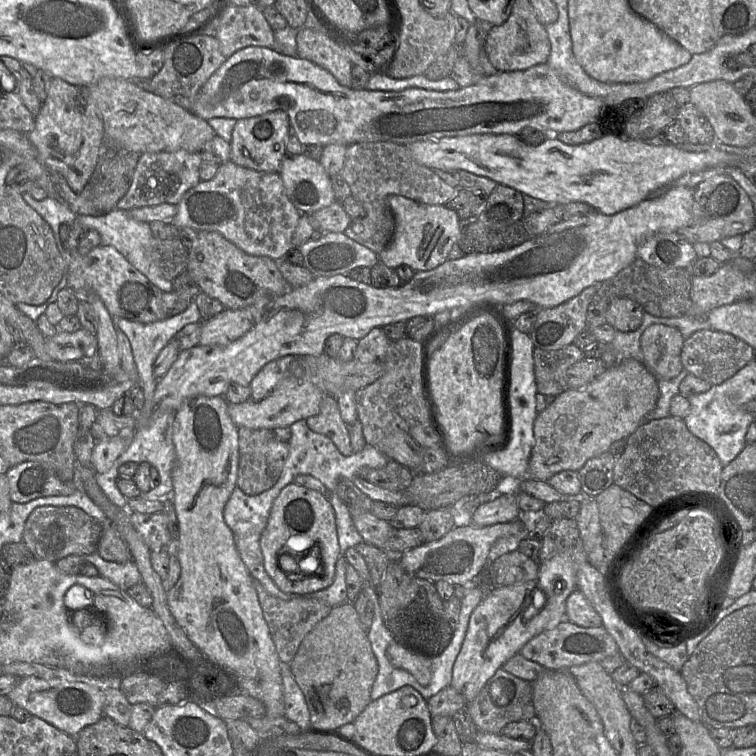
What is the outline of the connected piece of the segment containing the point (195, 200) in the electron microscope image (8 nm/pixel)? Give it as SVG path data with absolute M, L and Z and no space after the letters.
M228 161L220 165L215 177L188 190L177 204L177 214L172 224L177 228L192 228L196 231L213 231L220 233L247 254L266 256L275 261L285 257L293 248L292 236L302 213L293 205L286 195L279 173L260 172L242 167Z

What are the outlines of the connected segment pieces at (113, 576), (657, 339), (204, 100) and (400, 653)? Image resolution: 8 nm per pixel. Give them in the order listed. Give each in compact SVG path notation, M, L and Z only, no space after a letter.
M97 552L84 556L85 562L93 564L100 576L110 580L120 589L126 591L135 584L142 582L141 574L132 560L117 563L104 560Z
M652 324L645 329L640 338L643 353L643 364L657 379L672 379L683 370L681 352L684 337L674 327L663 324Z
M249 46L236 51L225 60L202 86L190 111L207 121L216 117L239 120L282 110L288 114L290 126L302 144L326 146L379 141L409 145L416 141L472 134L517 135L526 127L558 134L598 122L610 106L612 105L605 106L601 99L587 96L569 85L548 63L537 64L521 71L499 71L495 75L482 77L473 85L449 91L421 88L372 91L343 86L328 70L309 60L289 57L267 47Z
M397 641L391 642L386 654L393 667L412 674L420 685L427 686L430 683L432 678L431 658L408 649Z

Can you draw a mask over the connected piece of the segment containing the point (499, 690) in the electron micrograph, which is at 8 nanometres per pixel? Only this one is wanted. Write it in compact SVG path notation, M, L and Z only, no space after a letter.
M499 668L487 681L478 695L466 703L466 709L478 731L487 733L499 734L511 722L536 722L532 682L516 677L504 669Z

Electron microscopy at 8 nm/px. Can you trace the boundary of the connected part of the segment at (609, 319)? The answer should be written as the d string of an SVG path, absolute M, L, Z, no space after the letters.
M629 298L613 299L606 311L606 322L620 332L631 332L640 327L644 310Z

